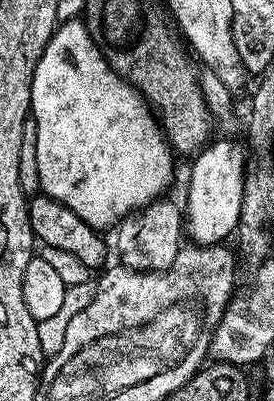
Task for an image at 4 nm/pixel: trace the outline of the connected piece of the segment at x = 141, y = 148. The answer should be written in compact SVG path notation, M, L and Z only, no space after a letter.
M84 20L63 21L54 29L33 72L29 108L38 127L35 159L39 163L40 192L63 203L63 207L71 207L92 229L112 230L130 213L158 200L172 183L175 154L149 102L105 62Z

